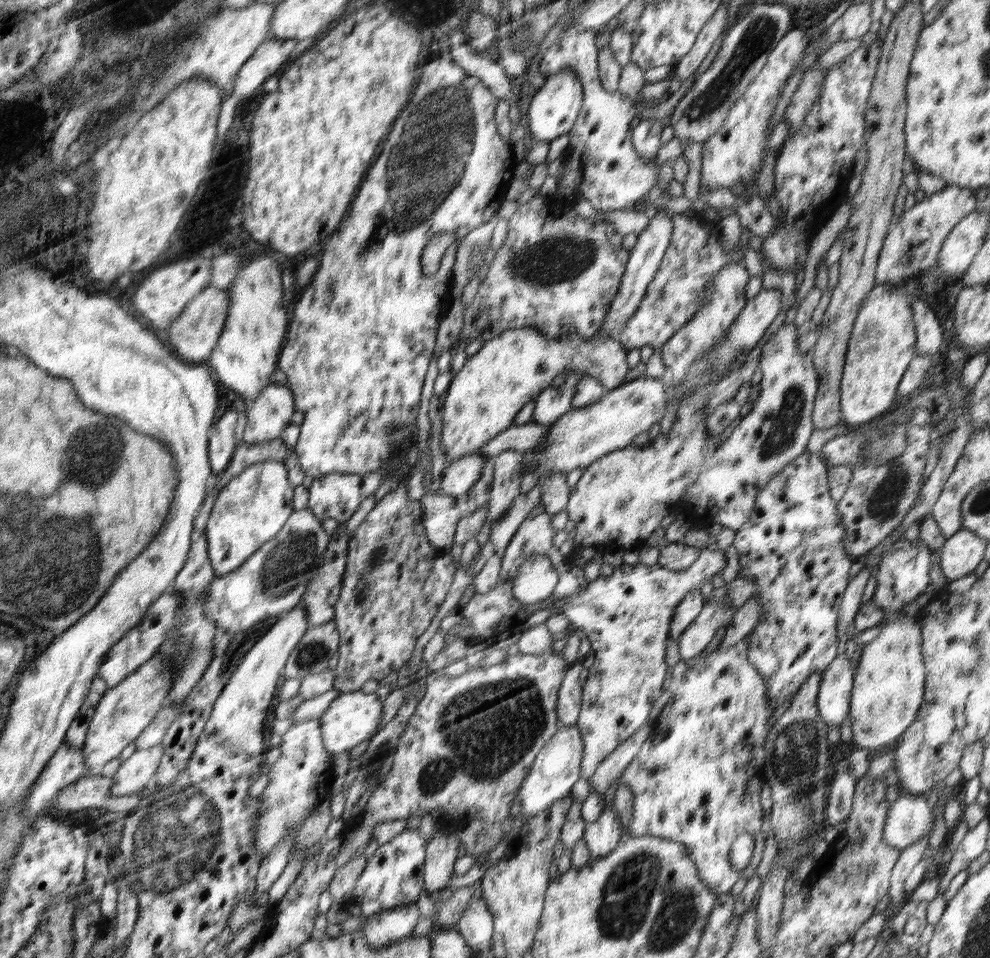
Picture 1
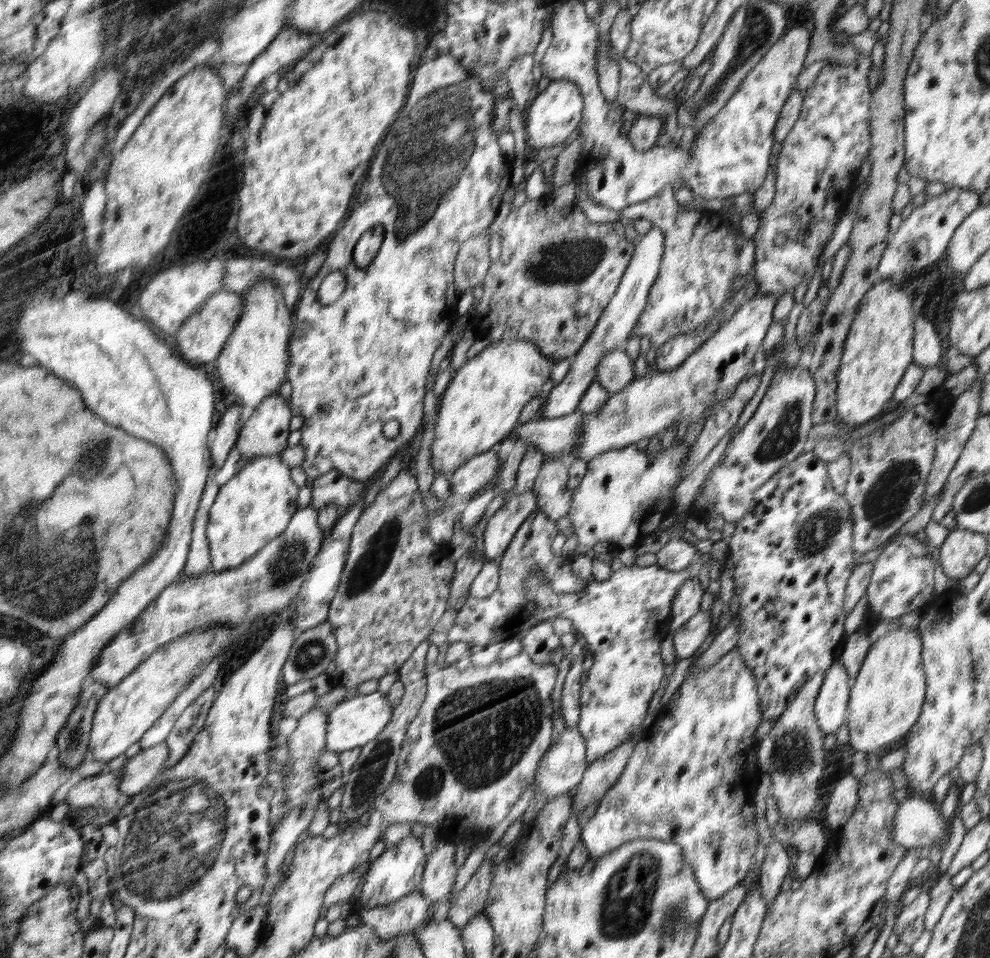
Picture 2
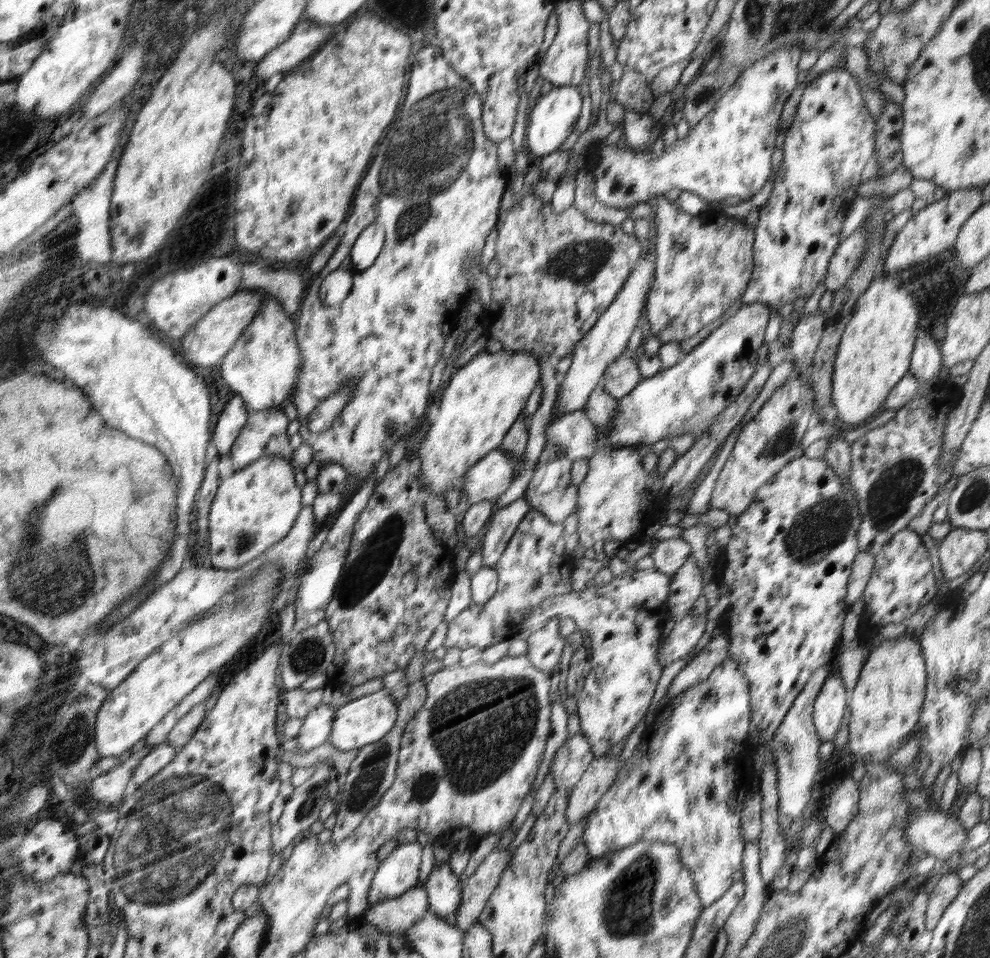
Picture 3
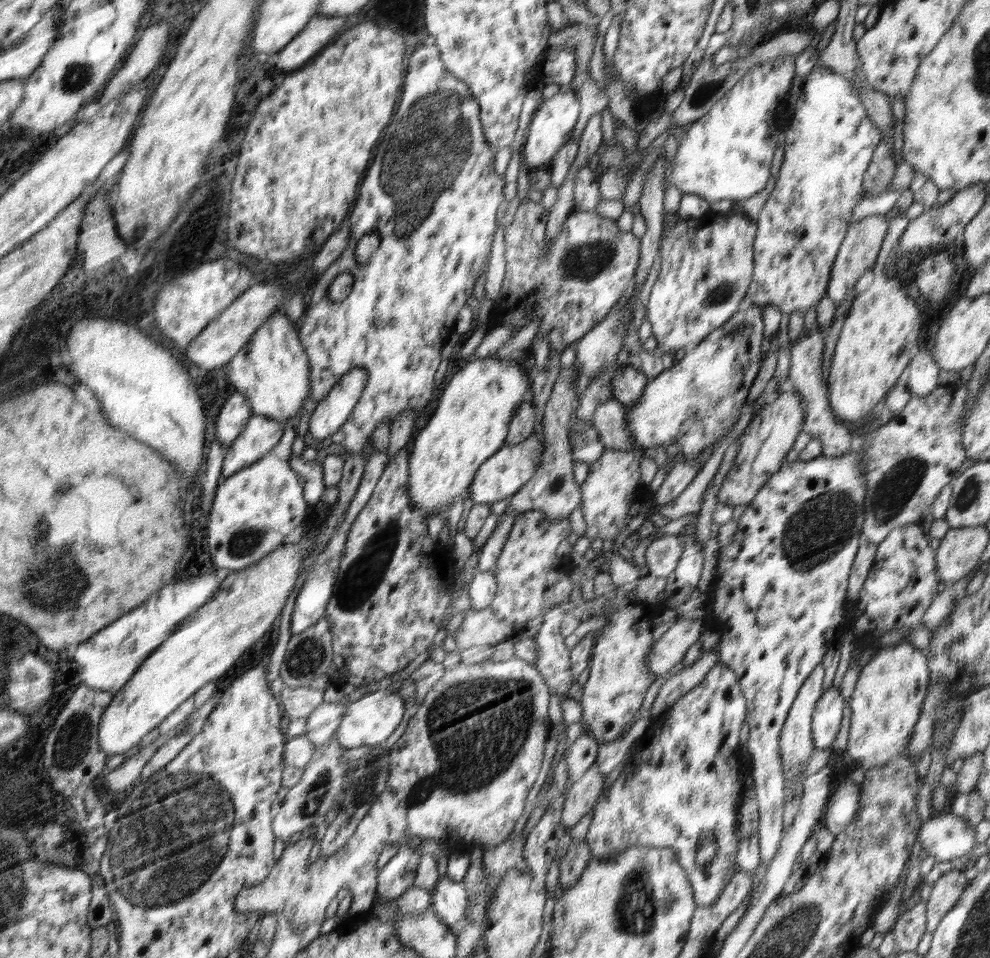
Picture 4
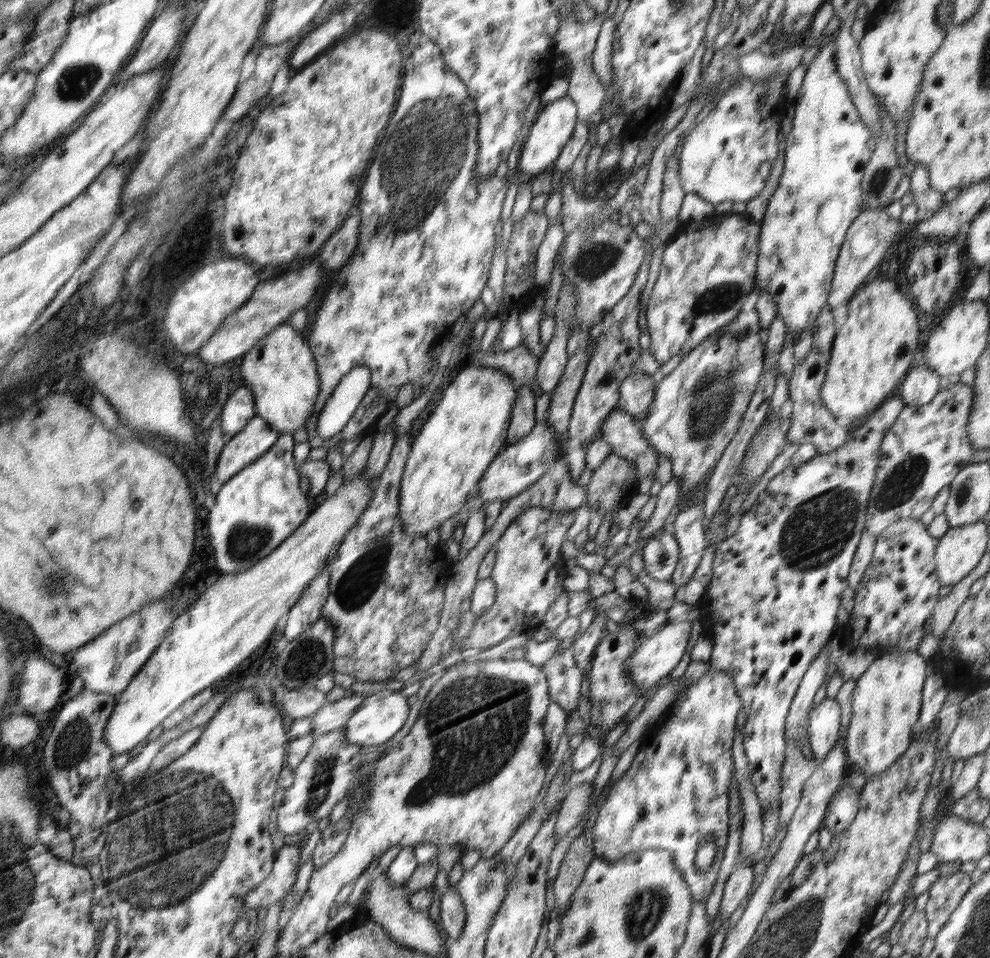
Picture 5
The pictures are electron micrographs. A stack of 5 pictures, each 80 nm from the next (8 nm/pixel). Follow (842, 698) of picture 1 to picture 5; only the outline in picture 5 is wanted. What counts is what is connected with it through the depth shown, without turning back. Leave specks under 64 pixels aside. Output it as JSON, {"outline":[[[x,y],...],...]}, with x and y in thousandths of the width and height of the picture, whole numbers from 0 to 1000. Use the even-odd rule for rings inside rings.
{"outline":[[[833,729],[817,747],[817,776],[820,789],[829,796],[847,772],[849,741],[843,730]]]}

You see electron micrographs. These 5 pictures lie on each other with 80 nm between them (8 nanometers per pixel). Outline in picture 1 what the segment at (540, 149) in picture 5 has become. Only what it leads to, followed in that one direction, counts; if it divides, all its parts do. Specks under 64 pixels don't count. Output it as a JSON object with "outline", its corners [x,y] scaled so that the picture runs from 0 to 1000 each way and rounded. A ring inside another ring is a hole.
{"outline":[[[571,70],[566,76],[562,76],[552,82],[547,92],[542,94],[535,111],[533,111],[533,134],[535,134],[535,146],[541,148],[554,148],[555,150],[570,140],[575,140],[584,124],[589,106],[588,85],[580,74]]]}

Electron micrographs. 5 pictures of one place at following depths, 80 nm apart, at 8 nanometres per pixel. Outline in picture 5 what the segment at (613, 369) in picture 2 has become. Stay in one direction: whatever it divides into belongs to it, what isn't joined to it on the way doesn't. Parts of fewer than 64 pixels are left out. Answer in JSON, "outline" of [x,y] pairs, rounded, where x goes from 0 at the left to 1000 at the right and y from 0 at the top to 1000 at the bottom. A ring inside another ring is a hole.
{"outline":[[[643,388],[638,392],[634,391],[626,400],[623,426],[628,426],[640,434],[642,441],[646,443],[647,438],[654,436],[654,430],[660,419],[661,406],[666,398],[665,390],[656,391]]]}

